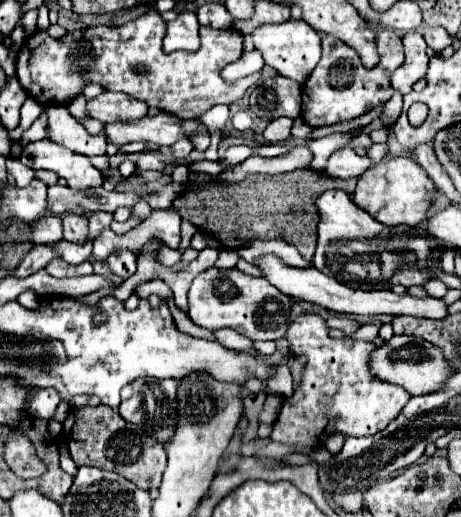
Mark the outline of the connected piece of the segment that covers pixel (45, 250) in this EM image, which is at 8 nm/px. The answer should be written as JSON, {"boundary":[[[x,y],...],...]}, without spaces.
{"boundary":[[[47,243],[47,245],[33,245],[33,249],[19,263],[17,275],[19,277],[29,277],[29,275],[45,269],[47,263],[53,261],[53,259],[61,259],[61,255],[59,255],[59,251],[51,243]]]}

